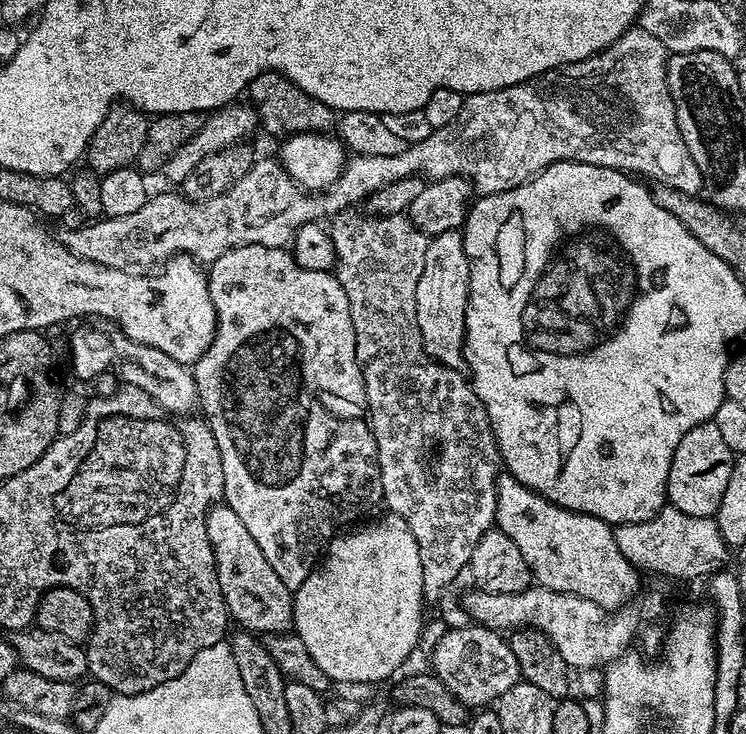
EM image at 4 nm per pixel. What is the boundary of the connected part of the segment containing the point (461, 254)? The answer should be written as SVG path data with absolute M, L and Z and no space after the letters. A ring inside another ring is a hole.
M457 230L431 237L426 246L426 266L416 287L416 317L424 353L431 360L457 370L465 367L464 331L470 294L470 262L466 258L464 233Z

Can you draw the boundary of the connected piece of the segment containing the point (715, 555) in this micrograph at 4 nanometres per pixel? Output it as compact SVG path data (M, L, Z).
M666 506L652 520L615 525L614 542L618 542L622 558L630 561L636 569L649 568L672 580L708 578L728 564L730 553L730 547L722 538L713 517L694 518L671 506Z

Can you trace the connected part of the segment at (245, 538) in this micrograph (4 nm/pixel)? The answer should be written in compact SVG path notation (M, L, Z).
M221 502L208 511L206 518L206 534L210 538L210 546L214 550L214 562L218 570L218 582L222 586L222 598L228 607L229 617L240 623L239 627L253 634L278 634L291 632L294 625L293 589L278 578L278 574L266 562L258 542L246 530L242 518L234 514L227 504Z

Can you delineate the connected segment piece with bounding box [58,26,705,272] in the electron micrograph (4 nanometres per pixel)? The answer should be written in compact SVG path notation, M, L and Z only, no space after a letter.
M633 26L627 28L626 31L610 45L610 47L603 48L602 51L598 54L594 54L590 58L579 60L573 64L563 64L560 68L555 68L549 72L538 74L526 82L518 82L514 86L506 86L502 90L473 92L465 95L462 110L458 110L458 118L454 118L454 122L450 122L447 126L442 126L441 128L432 129L430 138L425 138L425 140L418 142L417 144L407 145L402 150L402 154L392 154L390 158L353 155L351 159L345 163L342 174L338 174L338 178L335 182L323 191L305 191L304 188L296 184L295 181L288 176L288 171L284 169L284 166L280 163L279 159L257 159L255 163L253 163L249 172L242 178L238 178L238 182L234 182L234 186L230 186L230 190L218 194L218 198L210 198L209 200L189 200L187 196L176 190L168 190L172 192L160 192L157 196L155 193L149 195L146 206L142 206L142 210L134 210L134 214L96 218L91 222L85 223L88 224L85 228L72 228L69 232L64 232L62 234L59 233L58 239L61 244L64 244L78 258L89 260L95 264L101 264L107 268L117 268L123 272L129 270L148 270L153 266L163 265L165 262L171 260L172 257L181 254L191 256L193 260L199 262L201 265L211 266L218 258L222 258L222 254L226 254L226 250L234 250L238 246L288 248L296 236L296 232L302 226L323 221L323 216L325 216L325 218L339 216L349 211L353 206L356 206L352 204L358 203L359 200L360 203L367 201L368 197L371 196L373 192L382 190L382 186L390 186L390 182L398 182L398 178L418 176L433 181L441 180L442 178L454 178L455 176L460 176L464 180L470 181L473 189L475 189L480 196L493 196L499 192L514 190L518 186L522 186L525 182L532 179L532 177L538 175L542 170L546 170L551 164L557 164L558 162L574 162L575 164L589 164L590 166L602 166L603 168L617 168L620 172L635 174L640 178L650 176L653 179L652 181L656 184L665 184L674 190L682 190L683 192L696 194L705 187L704 175L698 170L694 158L690 158L690 150L686 150L686 142L682 142L682 134L678 130L678 118L676 117L676 111L674 110L674 98L670 94L670 86L668 85L669 55L668 51L662 46L662 42L658 42L658 38L654 38L654 34L650 34L645 30L645 28Z

